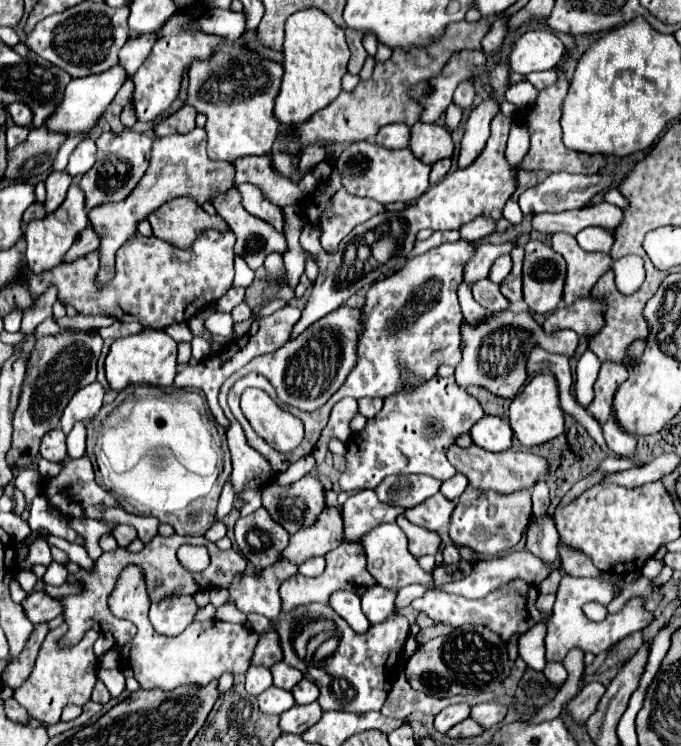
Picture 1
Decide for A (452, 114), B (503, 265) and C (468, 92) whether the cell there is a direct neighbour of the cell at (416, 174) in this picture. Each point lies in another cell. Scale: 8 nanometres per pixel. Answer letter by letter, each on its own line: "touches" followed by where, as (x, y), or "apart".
A: apart
B: apart
C: apart

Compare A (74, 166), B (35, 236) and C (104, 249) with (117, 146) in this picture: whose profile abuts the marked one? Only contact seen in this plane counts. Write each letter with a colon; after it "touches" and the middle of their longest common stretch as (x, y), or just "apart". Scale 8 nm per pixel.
A: touches (95, 160)
B: touches (84, 195)
C: touches (129, 194)

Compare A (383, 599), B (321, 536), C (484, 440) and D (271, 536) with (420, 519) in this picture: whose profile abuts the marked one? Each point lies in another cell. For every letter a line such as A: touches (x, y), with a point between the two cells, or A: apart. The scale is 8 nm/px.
A: apart
B: apart
C: apart
D: apart

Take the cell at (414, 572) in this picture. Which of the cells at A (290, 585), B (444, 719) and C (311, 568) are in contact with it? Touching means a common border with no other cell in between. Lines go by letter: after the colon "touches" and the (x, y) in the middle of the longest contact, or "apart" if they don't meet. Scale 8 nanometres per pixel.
A: touches (366, 562)
B: apart
C: apart

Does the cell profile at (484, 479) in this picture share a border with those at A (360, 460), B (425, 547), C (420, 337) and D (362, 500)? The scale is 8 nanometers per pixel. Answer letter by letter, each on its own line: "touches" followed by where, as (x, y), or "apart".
A: touches (449, 460)
B: apart
C: apart
D: apart

